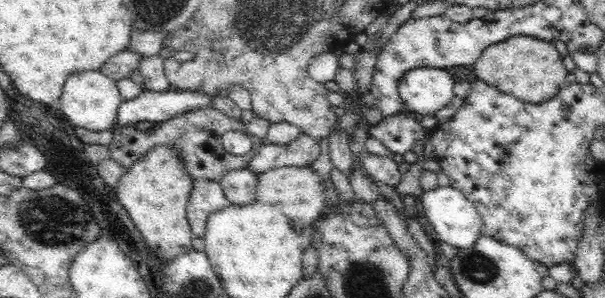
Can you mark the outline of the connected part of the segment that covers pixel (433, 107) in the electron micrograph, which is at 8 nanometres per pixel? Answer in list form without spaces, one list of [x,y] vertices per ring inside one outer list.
[[[437,68],[411,70],[397,83],[398,98],[413,114],[435,116],[454,96],[453,78]]]

